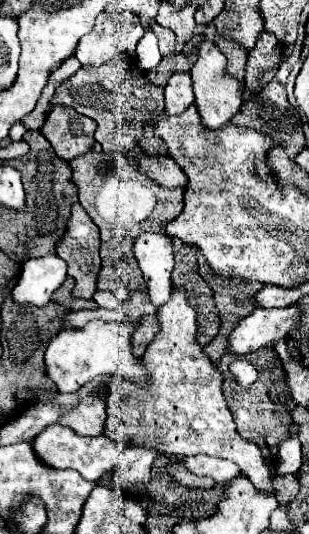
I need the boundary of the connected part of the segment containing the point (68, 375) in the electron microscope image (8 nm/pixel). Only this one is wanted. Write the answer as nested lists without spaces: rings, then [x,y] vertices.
[[[132,293],[128,299],[124,299],[122,309],[126,311],[128,321],[122,321],[122,323],[94,321],[94,323],[88,323],[82,331],[66,329],[48,343],[44,365],[46,365],[48,377],[56,383],[60,393],[78,391],[84,383],[96,377],[96,373],[118,375],[136,383],[148,381],[148,371],[142,367],[140,359],[136,359],[130,349],[130,333],[134,331],[136,319],[140,319],[142,315],[154,315],[158,309],[148,301],[148,295],[142,295],[142,293]]]

